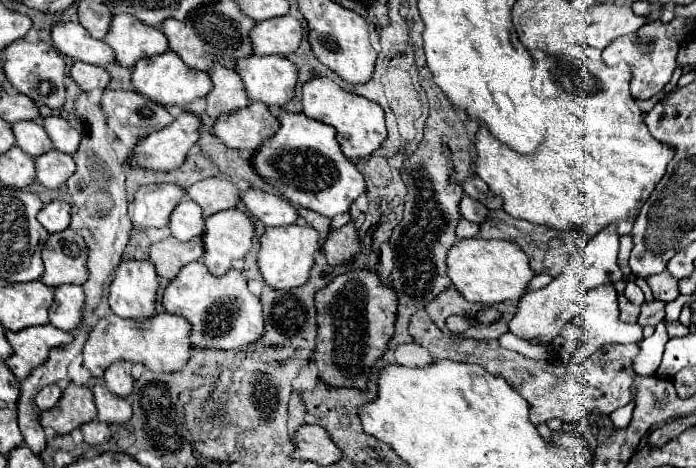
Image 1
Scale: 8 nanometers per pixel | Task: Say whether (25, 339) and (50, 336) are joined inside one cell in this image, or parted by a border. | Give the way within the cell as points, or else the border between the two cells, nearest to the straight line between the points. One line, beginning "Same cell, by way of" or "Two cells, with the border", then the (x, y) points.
Same cell, by way of (32, 334)

